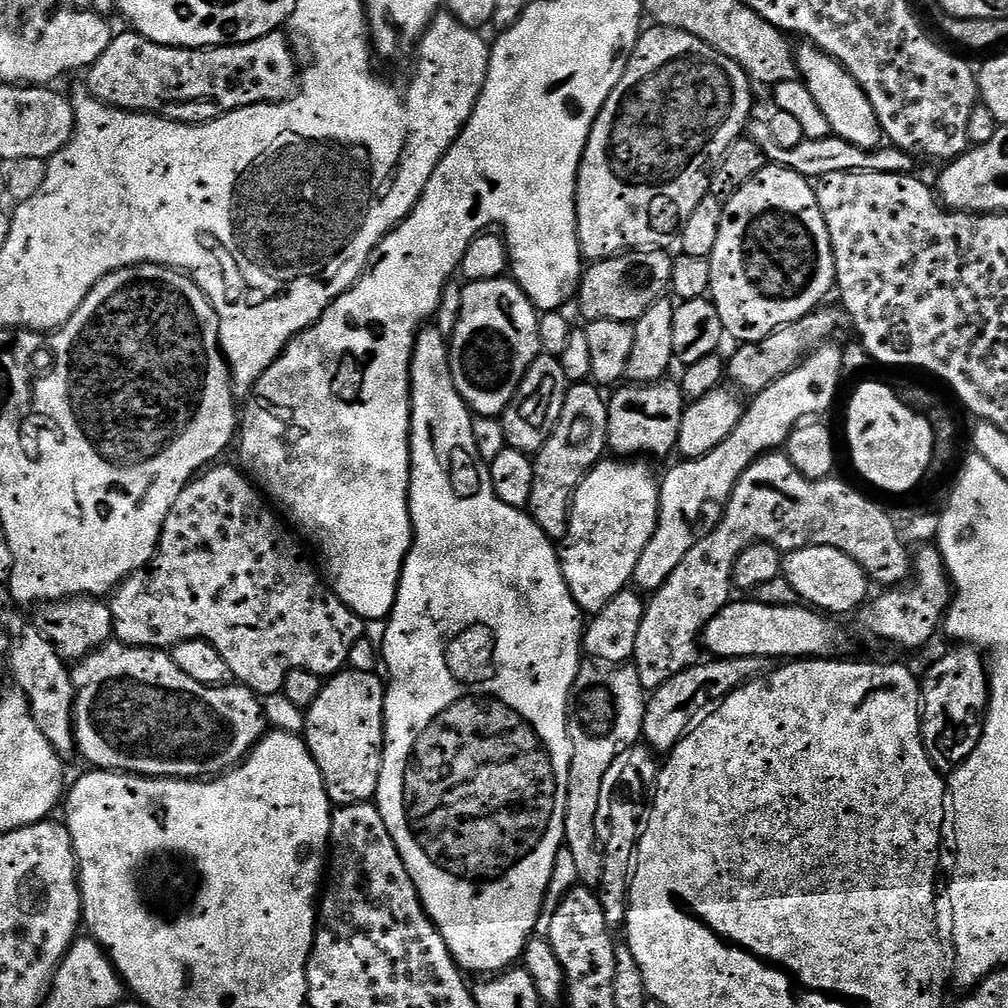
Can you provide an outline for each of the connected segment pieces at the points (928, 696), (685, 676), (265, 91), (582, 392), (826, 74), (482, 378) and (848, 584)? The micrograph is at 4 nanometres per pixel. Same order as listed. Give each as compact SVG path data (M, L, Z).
M956 646L953 652L945 654L941 660L932 664L932 669L922 676L922 711L920 714L920 733L924 739L924 749L932 765L942 774L955 772L956 767L978 746L984 732L984 711L988 709L989 669L986 660L975 647Z
M762 656L707 659L691 664L686 670L682 670L682 674L674 674L674 678L666 678L666 682L662 682L662 686L655 688L647 697L642 722L642 740L653 753L671 752L685 734L694 731L711 714L715 705L722 703L743 684L759 680L770 668L769 661Z
M135 30L117 31L110 46L87 69L86 86L91 95L112 108L124 108L128 112L148 112L152 116L164 116L180 124L205 124L239 108L255 104L279 104L289 99L298 88L298 68L292 44L277 30L245 44L221 44L218 48L175 48L159 44Z
M576 382L566 394L562 418L548 441L535 453L534 490L530 494L527 511L542 531L554 542L568 535L568 517L572 511L572 496L586 478L586 474L605 459L608 448L608 400L592 382Z
M807 42L801 45L794 52L799 79L803 80L810 94L814 94L814 102L818 102L822 114L826 114L832 135L841 136L854 146L873 150L881 147L885 134L878 122L878 114L874 114L874 106L870 106L870 98L866 98L862 86L854 82L852 75L833 56L828 56L821 48Z
M512 278L473 280L464 284L462 318L450 334L452 377L458 394L476 416L503 417L516 397L526 370L541 355L541 317Z
M810 546L787 553L783 557L782 575L790 582L790 586L794 586L797 597L805 605L824 614L855 613L869 599L870 581L864 567L842 550L830 546Z

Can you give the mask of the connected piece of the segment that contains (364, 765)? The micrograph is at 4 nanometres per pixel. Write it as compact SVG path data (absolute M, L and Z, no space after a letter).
M341 670L331 677L325 683L324 688L318 694L318 698L312 704L312 707L307 709L306 716L308 721L304 724L302 735L308 741L308 749L312 752L314 762L318 762L318 770L324 779L324 785L328 791L328 796L332 799L333 805L343 806L345 804L363 804L371 801L378 790L378 778L380 777L380 767L384 761L384 693L386 684L383 679L379 680L379 675L376 672L354 672L351 670Z

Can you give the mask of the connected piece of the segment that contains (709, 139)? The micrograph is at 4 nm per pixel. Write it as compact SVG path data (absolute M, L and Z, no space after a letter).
M652 26L649 32L648 29L641 31L618 86L614 86L610 98L606 98L590 130L580 159L580 172L576 176L576 233L580 243L580 254L585 261L609 260L610 257L618 256L621 252L633 250L656 250L664 246L668 236L675 237L683 229L690 214L694 214L694 206L698 206L698 202L702 202L702 198L709 195L710 169L714 162L724 155L724 151L734 141L741 139L742 133L750 123L750 117L753 115L751 114L752 88L754 89L753 81L748 79L742 66L726 58L726 54L714 50L714 46L702 42L702 38L694 38L694 34L686 34L682 30L659 26Z

